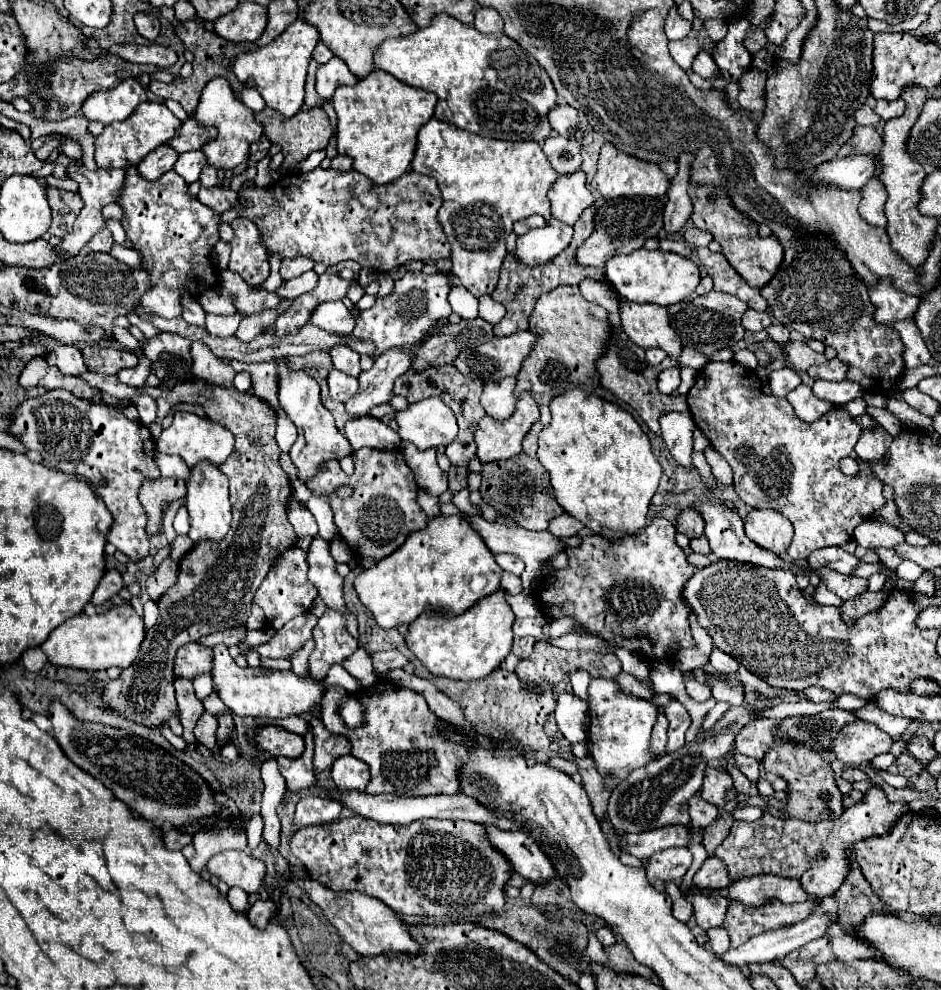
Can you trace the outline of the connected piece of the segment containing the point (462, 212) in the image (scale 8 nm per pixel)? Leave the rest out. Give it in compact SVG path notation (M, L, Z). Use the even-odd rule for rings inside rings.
M432 117L418 133L412 169L416 173L436 177L438 187L442 191L444 203L438 211L438 221L452 245L452 273L456 273L462 285L476 297L490 295L498 285L500 267L506 257L506 237L508 233L512 233L512 225L534 213L540 213L542 217L550 219L550 201L546 193L556 181L558 173L554 173L552 165L546 161L542 147L532 141L512 143L484 139L480 135L474 135L470 131L458 129L456 125L448 125Z

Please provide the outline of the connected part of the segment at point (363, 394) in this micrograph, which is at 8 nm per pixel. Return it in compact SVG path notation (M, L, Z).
M390 349L390 353L376 357L374 367L358 375L360 389L354 397L350 397L350 401L346 401L346 411L354 417L364 417L372 407L390 403L394 397L392 385L402 373L408 371L408 367L410 349Z

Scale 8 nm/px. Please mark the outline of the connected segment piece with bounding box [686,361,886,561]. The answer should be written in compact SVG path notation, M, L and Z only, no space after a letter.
M710 361L708 365L704 365L704 369L700 369L700 371L696 373L696 381L694 381L694 385L692 385L692 389L690 389L688 397L686 397L686 401L688 401L688 407L690 407L690 413L692 413L692 419L694 419L696 427L708 437L710 445L730 463L730 467L732 467L732 471L734 471L734 489L736 489L738 497L740 497L746 505L756 507L756 509L768 509L768 507L772 507L774 511L782 513L782 515L792 523L792 527L794 527L794 537L792 537L792 543L790 543L790 547L788 547L788 555L790 555L794 561L808 559L808 555L810 555L812 551L820 549L820 547L844 545L846 541L852 539L852 531L854 531L856 525L860 525L866 517L870 519L870 515L872 515L874 511L878 511L880 507L884 507L886 499L884 499L884 495L882 495L882 485L878 485L878 481L874 481L874 479L870 477L870 473L868 473L870 469L868 469L868 467L862 467L860 473L858 473L858 477L854 477L854 479L848 479L848 477L844 477L844 475L840 473L840 459L842 459L842 457L848 457L848 455L854 451L854 447L856 447L856 443L858 443L858 437L860 437L860 433L862 433L862 427L860 427L858 423L854 423L854 419L848 415L848 411L834 407L832 411L828 411L828 413L826 413L824 417L820 417L818 421L806 423L806 421L802 421L802 419L796 417L792 405L790 405L786 399L780 399L780 397L774 397L774 395L772 395L772 397L764 395L764 393L762 393L762 381L760 381L760 377L756 375L756 371L754 371L754 369L746 369L746 367L742 367L740 363L736 363L736 361L728 361L728 363Z

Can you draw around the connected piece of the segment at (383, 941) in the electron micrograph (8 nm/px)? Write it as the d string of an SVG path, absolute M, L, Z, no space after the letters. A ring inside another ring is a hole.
M304 877L304 889L312 903L316 903L324 917L330 921L330 925L336 929L336 933L342 937L344 943L348 943L354 951L360 955L382 955L390 951L404 951L404 953L418 953L418 945L414 945L414 939L410 937L406 923L394 915L390 907L386 907L380 899L374 899L370 895L364 895L360 891L340 891L334 893L332 889L320 885L318 881Z

